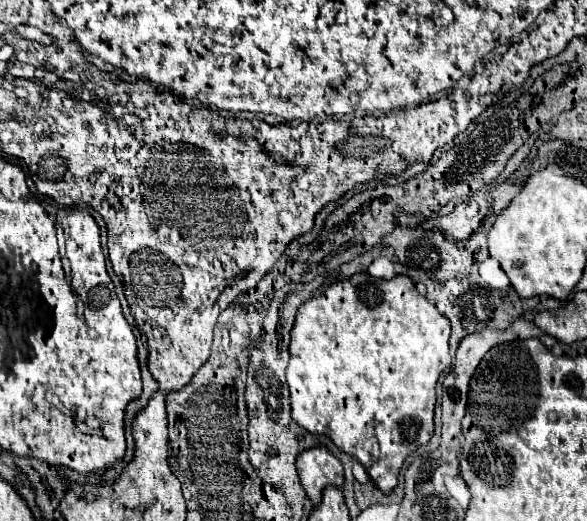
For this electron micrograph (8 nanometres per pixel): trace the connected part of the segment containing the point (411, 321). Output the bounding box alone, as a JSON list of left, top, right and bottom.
[287,273,451,495]

